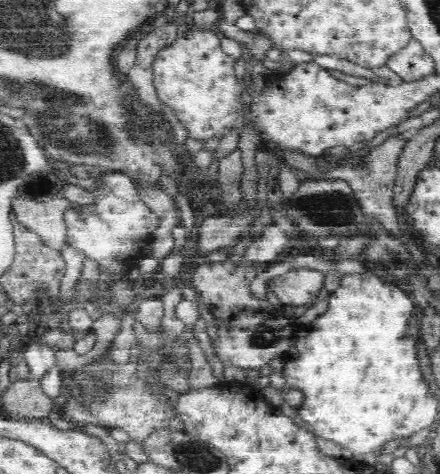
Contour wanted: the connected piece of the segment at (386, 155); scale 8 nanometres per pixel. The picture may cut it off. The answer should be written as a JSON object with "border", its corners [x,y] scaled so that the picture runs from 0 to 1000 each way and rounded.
{"border":[[[916,281],[882,291],[864,308],[848,310],[836,329],[823,340],[798,350],[752,352],[739,365],[739,378],[780,380],[791,386],[795,399],[807,407],[809,424],[820,443],[841,458],[864,468],[895,500],[914,500],[918,483],[907,462],[907,449],[895,432],[898,378],[902,378],[902,340],[923,297],[936,287],[934,281]]]}

